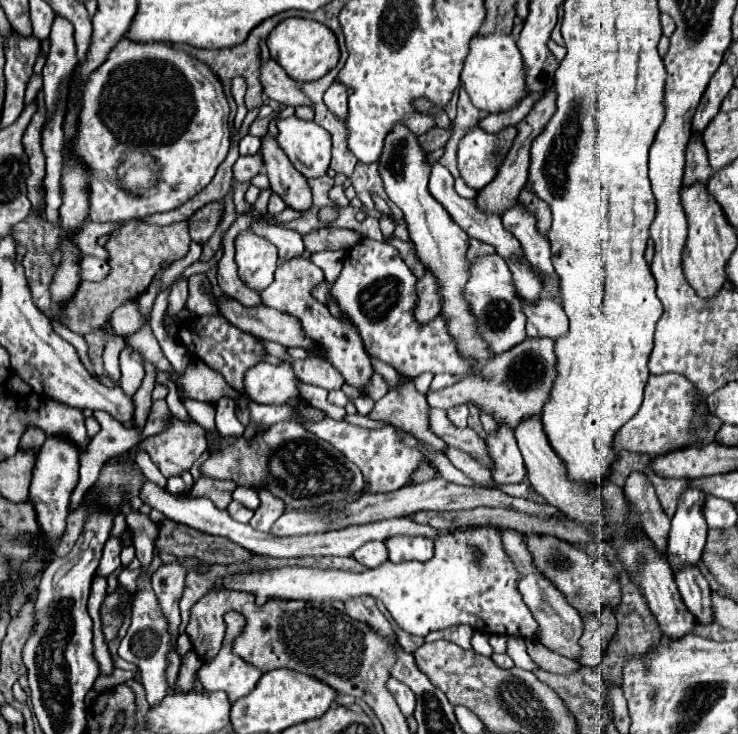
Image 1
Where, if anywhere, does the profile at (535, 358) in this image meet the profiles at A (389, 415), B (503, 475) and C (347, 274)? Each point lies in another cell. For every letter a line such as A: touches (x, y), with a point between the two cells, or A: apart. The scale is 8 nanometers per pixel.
A: touches (427, 401)
B: touches (506, 426)
C: touches (471, 370)

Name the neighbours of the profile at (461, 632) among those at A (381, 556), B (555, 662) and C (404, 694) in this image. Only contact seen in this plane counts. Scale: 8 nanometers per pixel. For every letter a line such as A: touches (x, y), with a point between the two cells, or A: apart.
A: apart
B: apart
C: apart

